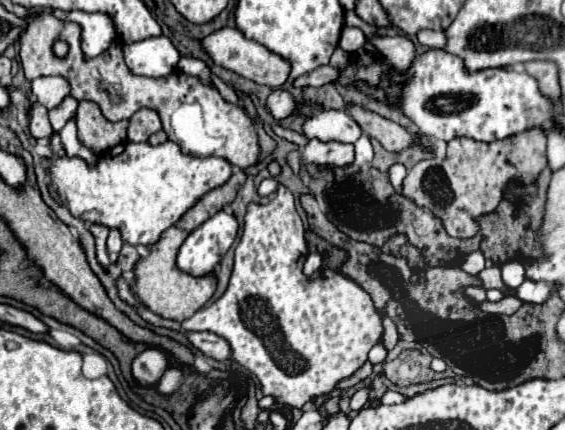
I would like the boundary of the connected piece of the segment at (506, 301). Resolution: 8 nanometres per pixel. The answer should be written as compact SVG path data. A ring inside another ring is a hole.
M504 296L498 302L484 302L484 304L480 304L480 308L484 312L488 312L488 314L504 314L504 316L514 314L520 306L522 306L522 300L518 300L516 296Z

